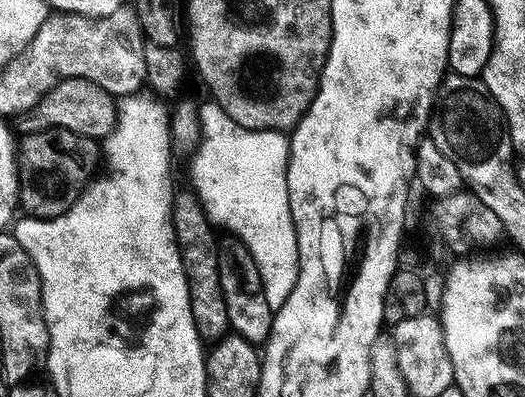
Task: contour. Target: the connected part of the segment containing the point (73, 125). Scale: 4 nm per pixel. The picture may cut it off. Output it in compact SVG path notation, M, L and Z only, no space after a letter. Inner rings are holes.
M64 79L21 116L22 131L71 131L95 141L105 140L118 121L115 96L109 95L100 85L87 79Z

